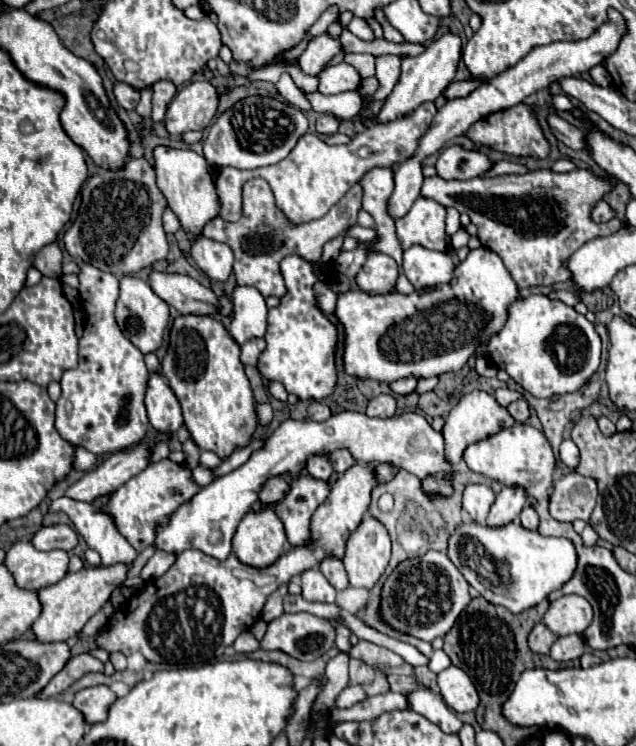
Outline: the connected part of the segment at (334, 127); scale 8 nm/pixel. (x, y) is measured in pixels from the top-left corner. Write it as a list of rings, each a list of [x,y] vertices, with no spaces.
[[[322,114],[322,116],[316,120],[316,132],[318,132],[318,134],[336,134],[336,132],[338,132],[338,124],[340,124],[340,120],[338,120],[336,116]]]

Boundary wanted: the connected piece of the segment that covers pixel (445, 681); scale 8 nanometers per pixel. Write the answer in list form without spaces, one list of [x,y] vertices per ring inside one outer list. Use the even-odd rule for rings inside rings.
[[[450,666],[438,674],[438,686],[444,702],[454,712],[470,712],[478,706],[478,692],[464,670]]]

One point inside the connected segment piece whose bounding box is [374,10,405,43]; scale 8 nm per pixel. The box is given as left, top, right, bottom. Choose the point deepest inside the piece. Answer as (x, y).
(391, 34)

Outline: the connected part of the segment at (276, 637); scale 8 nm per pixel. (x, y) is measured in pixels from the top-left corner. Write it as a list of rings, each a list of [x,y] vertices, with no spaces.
[[[298,612],[298,614],[282,614],[280,618],[274,618],[268,624],[266,636],[260,642],[262,650],[282,650],[292,658],[298,660],[316,660],[322,654],[326,654],[334,646],[334,624],[326,618],[318,618],[310,612]]]

